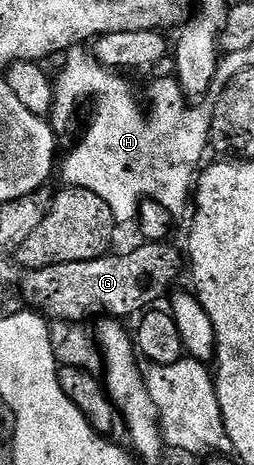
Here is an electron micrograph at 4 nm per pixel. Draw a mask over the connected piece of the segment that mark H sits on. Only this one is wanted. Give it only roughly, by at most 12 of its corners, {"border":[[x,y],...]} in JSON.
{"border":[[85,49],[55,75],[51,123],[97,116],[65,159],[119,225],[149,197],[190,230],[213,108],[174,76],[145,115]]}

